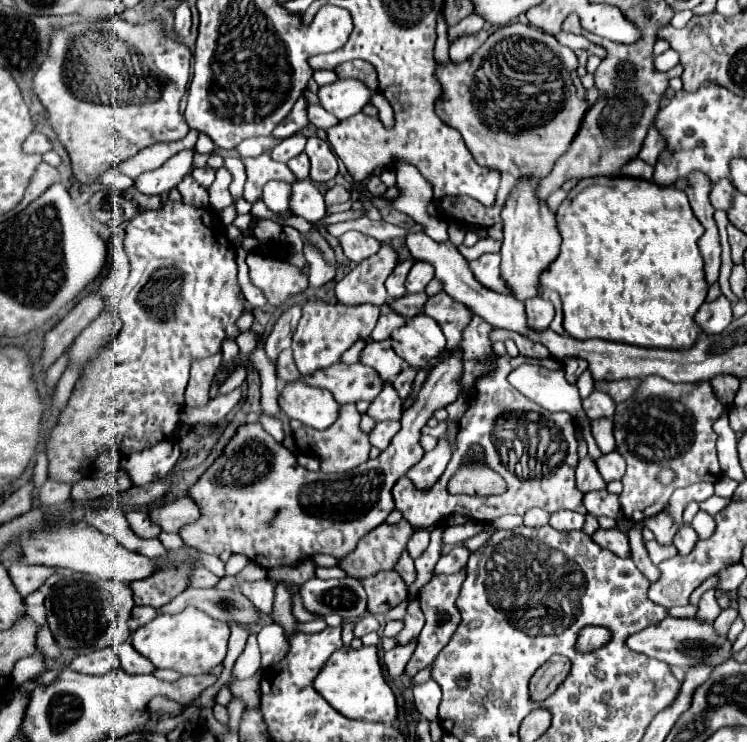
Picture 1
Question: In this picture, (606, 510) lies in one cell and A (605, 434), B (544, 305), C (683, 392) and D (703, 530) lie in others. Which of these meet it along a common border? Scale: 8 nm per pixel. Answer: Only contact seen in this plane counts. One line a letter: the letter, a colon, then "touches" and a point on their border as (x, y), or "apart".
A: apart
B: apart
C: touches (620, 505)
D: apart

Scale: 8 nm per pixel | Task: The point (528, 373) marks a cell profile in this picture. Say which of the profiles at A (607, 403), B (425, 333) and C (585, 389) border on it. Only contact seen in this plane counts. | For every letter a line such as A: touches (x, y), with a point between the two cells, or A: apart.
A: touches (583, 410)
B: apart
C: touches (578, 392)

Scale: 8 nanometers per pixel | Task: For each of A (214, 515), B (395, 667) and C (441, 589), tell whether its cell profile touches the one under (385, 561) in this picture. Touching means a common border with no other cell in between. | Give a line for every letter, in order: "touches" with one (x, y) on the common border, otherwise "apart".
A: touches (359, 540)
B: apart
C: apart

